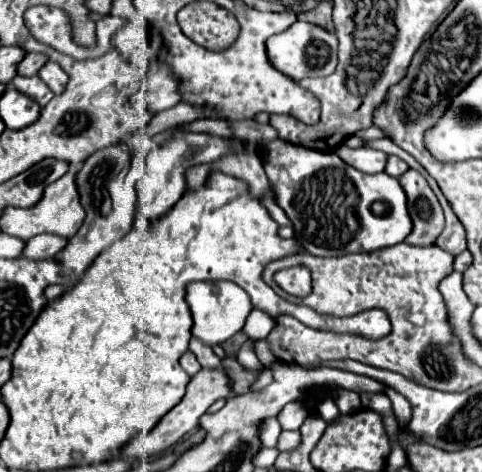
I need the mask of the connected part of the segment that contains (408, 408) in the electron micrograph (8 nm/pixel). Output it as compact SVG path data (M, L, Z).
M387 386L386 394L392 403L392 409L396 419L398 419L398 423L406 425L410 421L410 417L412 417L412 405L408 403L406 397L402 397L398 391L389 386Z

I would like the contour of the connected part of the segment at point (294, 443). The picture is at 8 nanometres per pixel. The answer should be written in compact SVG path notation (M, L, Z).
M282 431L278 439L278 451L292 451L300 445L300 433L298 431Z

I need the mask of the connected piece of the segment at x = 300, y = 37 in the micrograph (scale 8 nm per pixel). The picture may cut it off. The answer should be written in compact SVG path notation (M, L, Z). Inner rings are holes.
M296 21L290 29L272 35L268 39L268 57L270 63L292 77L294 81L300 81L304 77L326 77L334 73L336 69L336 51L338 51L338 39L336 33L326 31L314 23L308 21Z

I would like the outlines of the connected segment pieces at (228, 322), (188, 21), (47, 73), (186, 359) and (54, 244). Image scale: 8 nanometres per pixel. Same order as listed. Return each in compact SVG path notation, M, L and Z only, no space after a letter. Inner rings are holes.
M194 281L186 287L186 303L192 313L192 335L206 345L218 345L238 333L252 309L248 293L230 281Z
M194 1L178 11L178 23L186 37L210 51L228 49L238 33L240 25L236 17L224 7L210 1Z
M48 61L48 63L40 69L40 73L38 73L38 75L40 75L40 77L42 77L42 81L52 89L52 93L54 93L54 95L64 93L66 83L68 83L68 73L66 73L58 63Z
M186 351L186 353L180 357L180 365L182 365L182 369L184 369L190 377L200 371L200 363L198 363L198 359L194 357L194 353L190 353L190 351Z
M50 233L38 235L38 237L32 237L26 243L24 257L28 257L28 259L48 259L48 257L54 257L58 251L62 251L66 245L68 245L66 237L50 235Z

